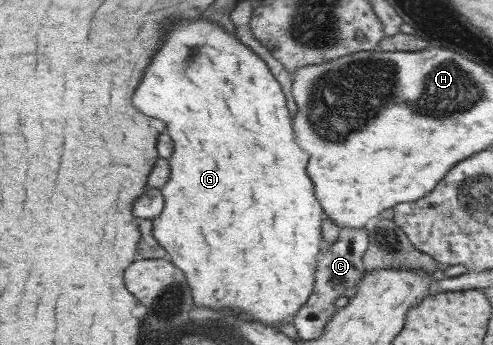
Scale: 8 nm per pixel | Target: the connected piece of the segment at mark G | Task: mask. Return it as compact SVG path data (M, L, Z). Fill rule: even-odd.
M196 17L194 21L178 21L178 25L174 25L174 29L170 29L170 33L166 35L162 49L158 51L158 57L154 57L154 65L146 69L146 77L142 79L142 85L134 95L134 105L138 105L138 109L146 115L162 119L176 141L176 151L170 159L172 177L164 187L165 208L158 217L152 219L155 227L153 236L169 253L170 261L178 265L182 273L186 273L186 281L190 281L190 289L194 289L194 305L218 309L218 311L246 313L253 322L272 326L273 329L278 329L284 321L290 321L290 318L286 318L294 315L312 293L312 283L315 282L316 253L320 247L322 209L320 209L320 202L312 193L314 191L312 182L308 174L304 173L304 165L309 155L294 143L292 119L288 115L282 89L278 81L270 75L264 61L258 55L254 55L246 45L238 43L234 35L226 33L220 25L208 21L206 17Z

